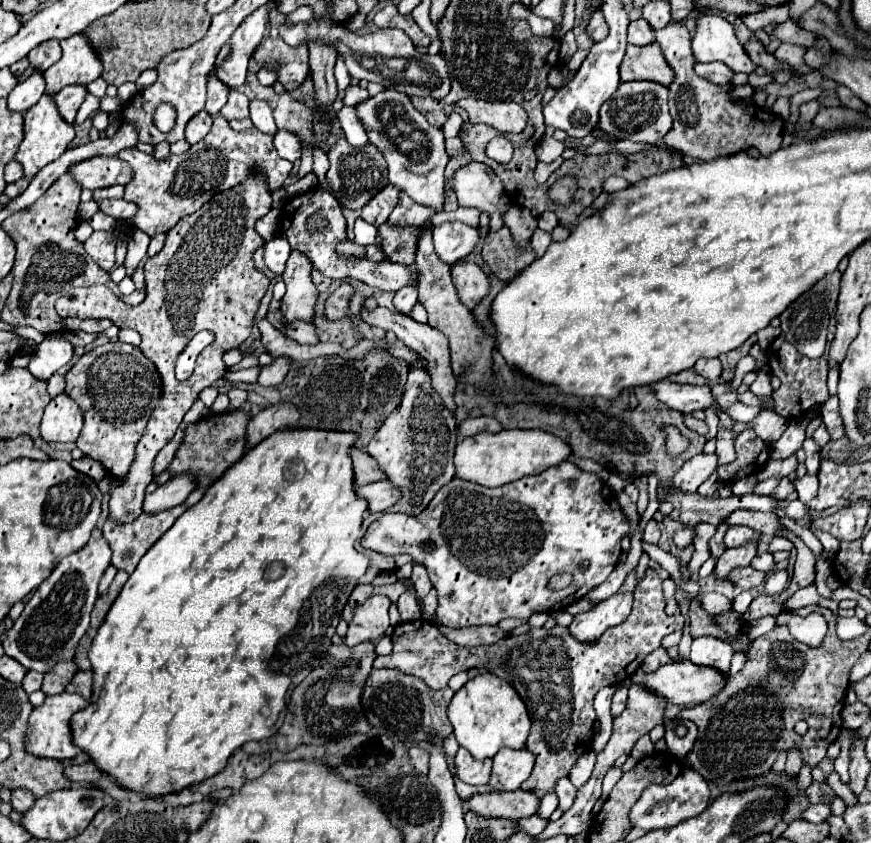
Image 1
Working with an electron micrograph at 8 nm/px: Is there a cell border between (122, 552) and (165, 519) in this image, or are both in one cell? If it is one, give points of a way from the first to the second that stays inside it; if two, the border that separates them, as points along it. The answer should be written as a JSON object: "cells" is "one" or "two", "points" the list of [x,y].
{"cells":"one","points":[[161,528]]}

